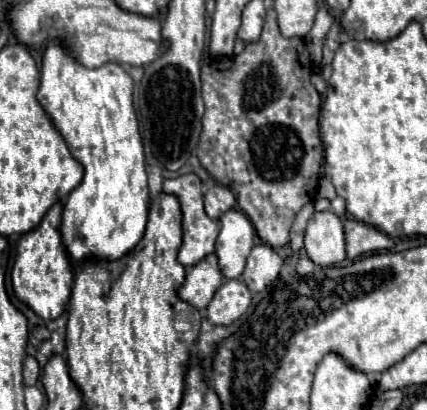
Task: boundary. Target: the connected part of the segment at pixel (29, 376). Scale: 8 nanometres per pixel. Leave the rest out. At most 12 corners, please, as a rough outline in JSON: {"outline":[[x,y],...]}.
{"outline":[[35,357],[23,361],[23,383],[35,385],[39,363]]}

